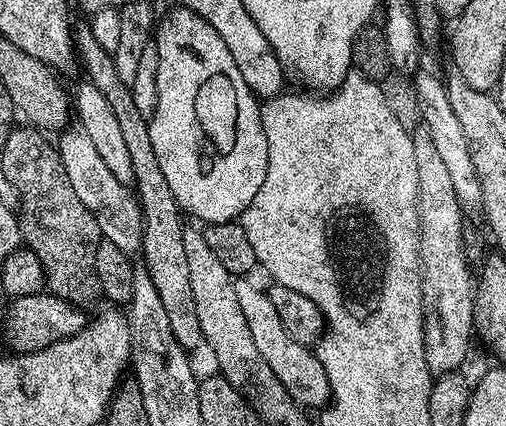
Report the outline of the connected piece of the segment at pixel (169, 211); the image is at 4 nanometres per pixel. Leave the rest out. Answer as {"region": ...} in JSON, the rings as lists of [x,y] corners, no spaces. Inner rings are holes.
{"region":[[[82,22],[73,29],[74,50],[76,53],[77,63],[82,63],[82,68],[87,72],[89,83],[104,94],[104,98],[111,104],[112,110],[116,113],[116,118],[122,131],[124,142],[128,146],[128,158],[132,162],[132,174],[134,175],[133,189],[136,191],[138,203],[142,205],[142,247],[140,256],[146,259],[145,267],[148,269],[152,282],[156,286],[156,294],[160,294],[160,302],[164,302],[164,310],[168,314],[168,326],[172,326],[172,334],[178,340],[178,345],[187,350],[193,350],[197,344],[203,343],[202,331],[200,330],[200,318],[196,318],[196,306],[192,298],[192,282],[190,281],[190,271],[188,270],[188,258],[184,255],[184,238],[182,229],[184,222],[180,217],[180,209],[174,195],[172,186],[168,186],[168,178],[164,170],[160,170],[160,161],[156,159],[156,150],[152,147],[152,134],[150,133],[150,122],[147,117],[136,110],[136,102],[132,98],[130,86],[125,85],[123,79],[116,74],[116,66],[113,64],[112,54],[104,50],[99,42],[96,42],[95,35],[89,23]]]}

